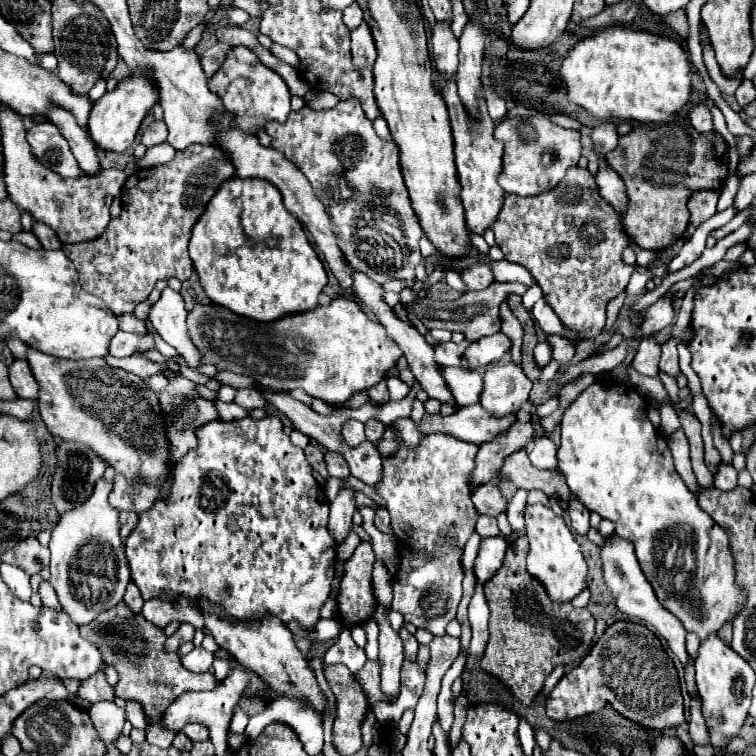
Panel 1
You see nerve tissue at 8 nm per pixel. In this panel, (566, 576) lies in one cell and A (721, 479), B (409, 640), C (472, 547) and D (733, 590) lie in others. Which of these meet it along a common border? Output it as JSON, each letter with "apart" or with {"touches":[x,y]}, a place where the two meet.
{"A":"apart","B":"apart","C":"apart","D":"apart"}

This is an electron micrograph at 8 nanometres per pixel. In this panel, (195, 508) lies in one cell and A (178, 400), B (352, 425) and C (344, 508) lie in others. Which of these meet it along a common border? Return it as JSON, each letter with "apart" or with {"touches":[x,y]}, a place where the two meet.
{"A":{"touches":[196,438]},"B":"apart","C":{"touches":[327,527]}}

